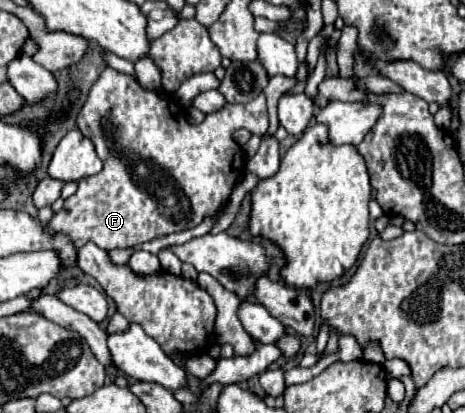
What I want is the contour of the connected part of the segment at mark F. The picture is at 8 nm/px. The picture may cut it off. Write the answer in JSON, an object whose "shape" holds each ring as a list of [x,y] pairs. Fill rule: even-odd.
{"shape":[[[179,20],[173,30],[157,38],[151,44],[151,58],[161,70],[165,90],[163,94],[143,90],[135,78],[129,78],[127,74],[121,74],[113,68],[105,68],[77,114],[79,130],[95,144],[97,154],[105,166],[99,174],[83,178],[79,182],[79,190],[65,200],[63,210],[57,212],[47,224],[49,232],[67,234],[77,248],[81,248],[85,242],[95,242],[103,250],[127,248],[193,228],[201,224],[203,218],[215,216],[219,210],[223,210],[225,204],[229,204],[231,190],[245,170],[245,156],[241,146],[233,140],[233,132],[237,128],[247,128],[257,136],[267,132],[269,122],[265,94],[259,94],[247,104],[227,104],[223,110],[219,110],[219,114],[209,114],[197,126],[189,124],[185,112],[175,104],[173,92],[181,86],[181,82],[221,66],[221,54],[217,46],[211,42],[207,28],[197,20]]]}

